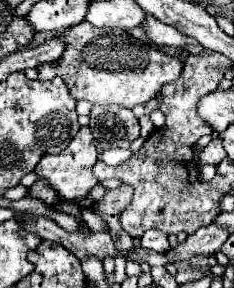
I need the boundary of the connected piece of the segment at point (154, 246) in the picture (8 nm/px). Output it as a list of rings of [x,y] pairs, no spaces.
[[[148,230],[144,236],[142,236],[142,246],[150,248],[150,250],[156,250],[156,252],[168,252],[168,238],[164,232],[160,230]]]

